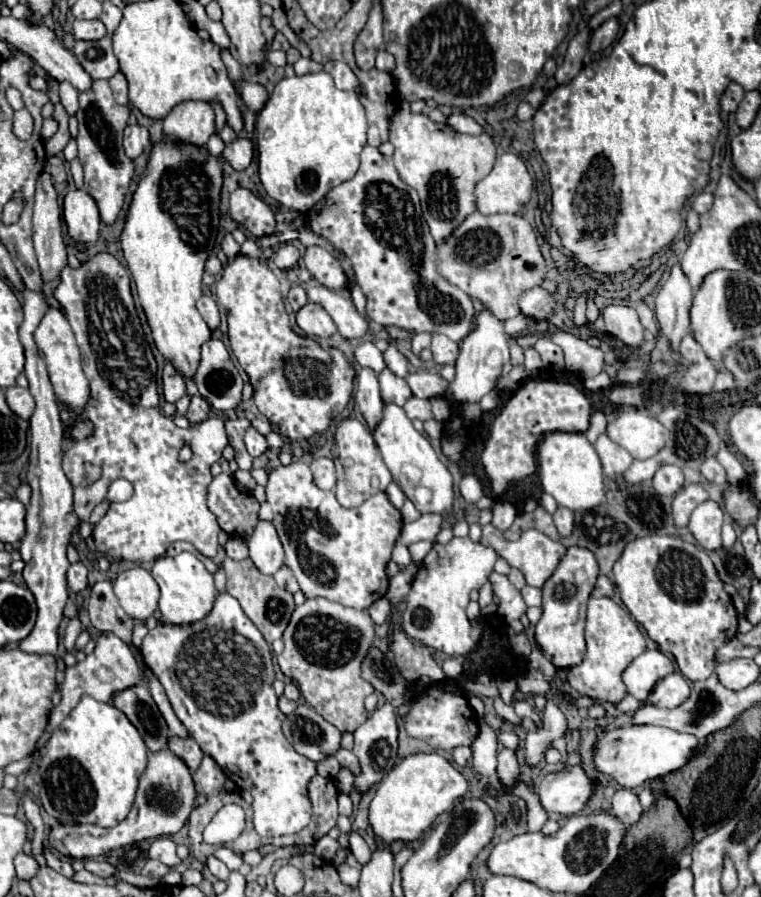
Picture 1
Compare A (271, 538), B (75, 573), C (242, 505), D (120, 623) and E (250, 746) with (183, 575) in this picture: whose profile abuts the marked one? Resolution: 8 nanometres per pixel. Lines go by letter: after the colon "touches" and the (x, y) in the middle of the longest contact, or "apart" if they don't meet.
A: apart
B: apart
C: apart
D: apart
E: touches (197, 619)

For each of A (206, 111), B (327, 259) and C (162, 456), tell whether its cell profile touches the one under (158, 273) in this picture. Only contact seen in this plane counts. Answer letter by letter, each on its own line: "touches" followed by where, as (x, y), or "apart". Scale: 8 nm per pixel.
A: touches (184, 139)
B: apart
C: touches (128, 271)

